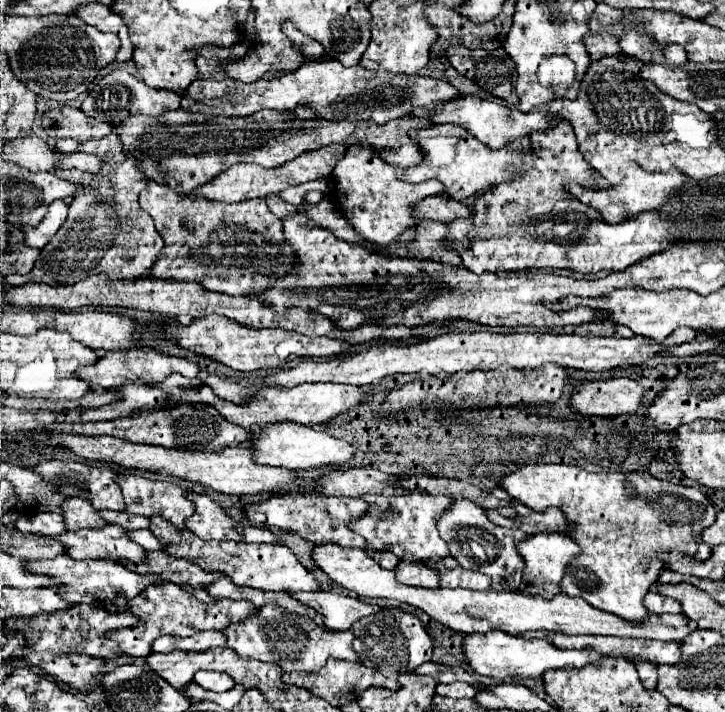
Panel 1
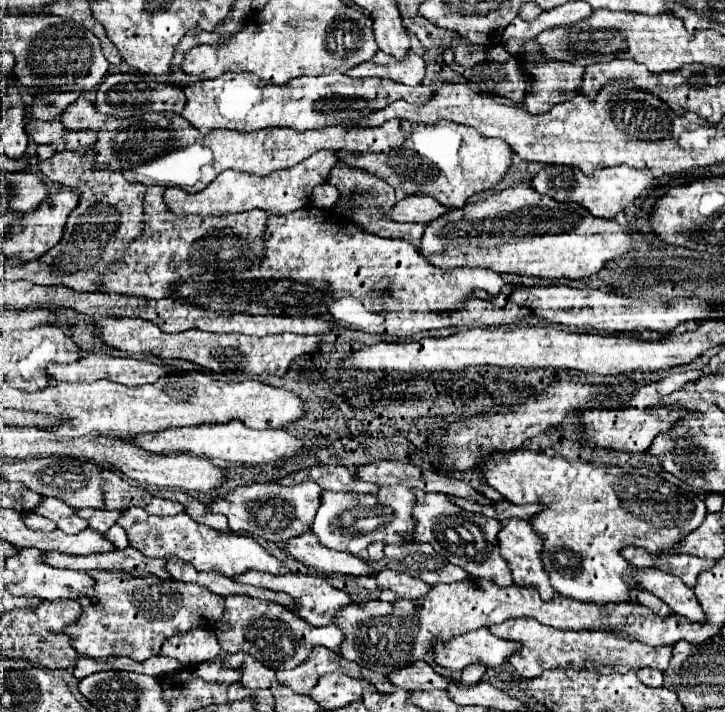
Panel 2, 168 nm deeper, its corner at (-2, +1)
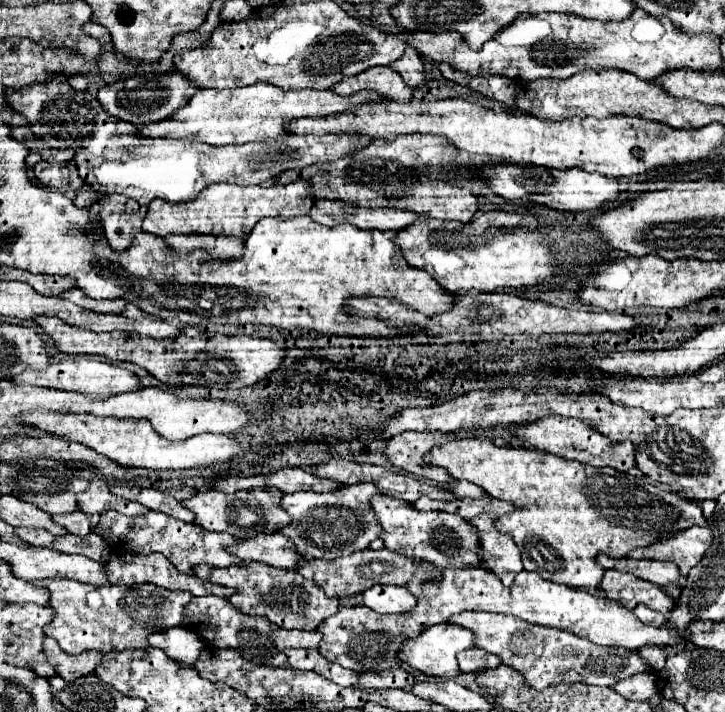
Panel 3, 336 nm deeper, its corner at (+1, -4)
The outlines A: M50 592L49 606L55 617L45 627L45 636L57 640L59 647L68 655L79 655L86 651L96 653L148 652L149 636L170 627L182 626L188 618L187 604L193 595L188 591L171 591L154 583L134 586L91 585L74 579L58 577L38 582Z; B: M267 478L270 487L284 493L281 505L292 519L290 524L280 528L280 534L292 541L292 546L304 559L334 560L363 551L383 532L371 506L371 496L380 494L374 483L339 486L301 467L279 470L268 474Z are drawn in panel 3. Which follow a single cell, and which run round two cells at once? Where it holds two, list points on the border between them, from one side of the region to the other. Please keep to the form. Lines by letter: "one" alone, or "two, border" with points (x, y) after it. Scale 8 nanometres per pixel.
A: one
B: two, border (339, 487), (326, 492), (296, 490), (284, 494)

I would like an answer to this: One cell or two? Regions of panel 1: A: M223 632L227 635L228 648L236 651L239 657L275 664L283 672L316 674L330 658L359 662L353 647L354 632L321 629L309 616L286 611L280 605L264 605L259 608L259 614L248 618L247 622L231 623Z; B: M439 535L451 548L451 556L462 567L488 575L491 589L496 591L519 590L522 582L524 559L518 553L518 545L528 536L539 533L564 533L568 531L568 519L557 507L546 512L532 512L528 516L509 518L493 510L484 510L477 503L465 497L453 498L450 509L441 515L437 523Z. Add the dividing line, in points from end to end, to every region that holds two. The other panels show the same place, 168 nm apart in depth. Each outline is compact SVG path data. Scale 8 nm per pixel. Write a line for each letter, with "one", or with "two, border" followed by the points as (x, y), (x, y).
A: one
B: two, border (487, 510), (487, 516), (496, 524), (504, 527), (517, 527), (528, 535)

